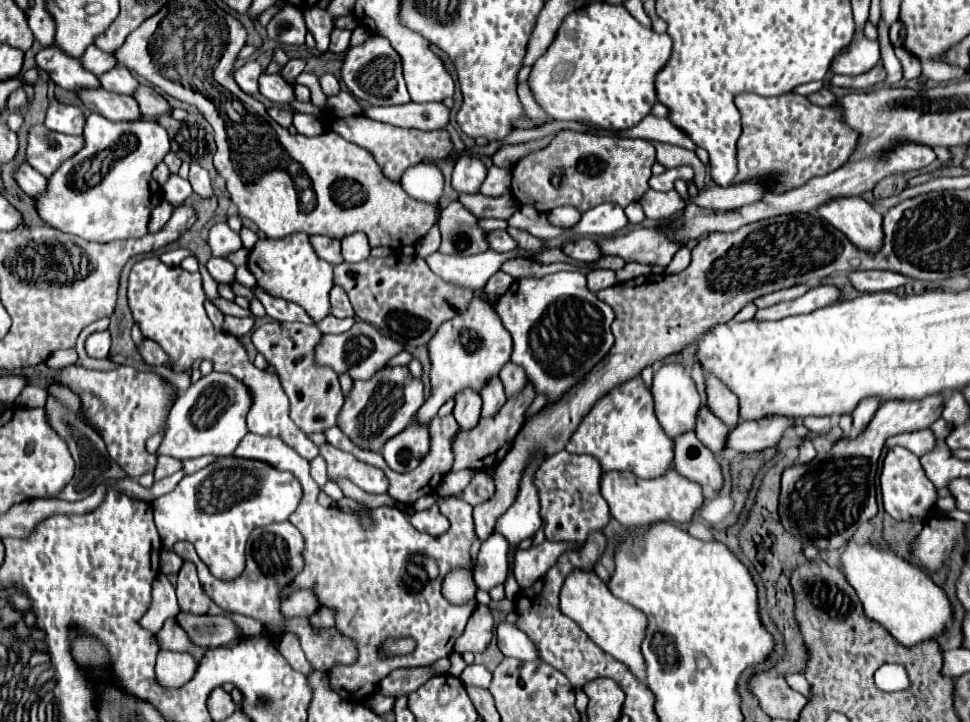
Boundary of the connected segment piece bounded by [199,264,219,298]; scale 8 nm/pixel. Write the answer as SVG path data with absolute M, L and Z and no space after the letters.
M199 264L199 272L201 272L201 276L203 276L205 294L207 294L209 298L217 298L217 296L219 296L219 294L217 294L217 282L209 276L209 272L207 272L207 268L205 268L203 264Z

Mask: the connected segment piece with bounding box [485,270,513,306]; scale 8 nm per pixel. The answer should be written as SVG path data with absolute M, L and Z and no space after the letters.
M501 270L489 278L489 282L485 286L485 294L487 294L487 298L491 300L493 306L499 302L499 298L503 296L503 292L507 292L507 288L511 286L511 282L513 282L513 278L509 274L501 272Z

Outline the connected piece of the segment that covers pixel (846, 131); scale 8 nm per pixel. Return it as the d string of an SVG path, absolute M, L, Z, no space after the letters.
M745 92L735 98L735 104L741 112L743 134L737 142L737 174L733 184L761 178L771 194L783 194L803 186L813 176L837 170L857 148L859 134L843 120L839 102L823 108L799 94L763 98Z

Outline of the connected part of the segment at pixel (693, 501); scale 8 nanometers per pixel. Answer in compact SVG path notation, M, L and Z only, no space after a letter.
M667 470L661 478L637 478L629 472L605 472L601 476L601 494L609 504L609 512L615 520L619 520L627 530L635 530L637 526L651 526L661 520L671 522L689 522L693 512L701 508L703 494L697 482L691 482L677 474L675 470Z

